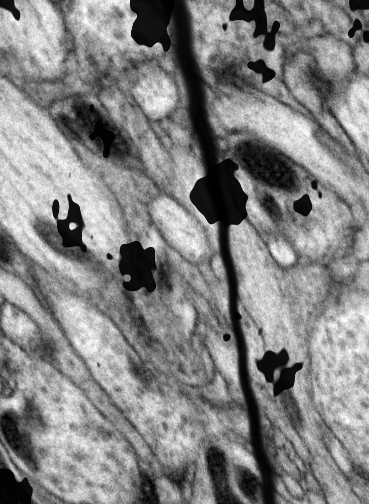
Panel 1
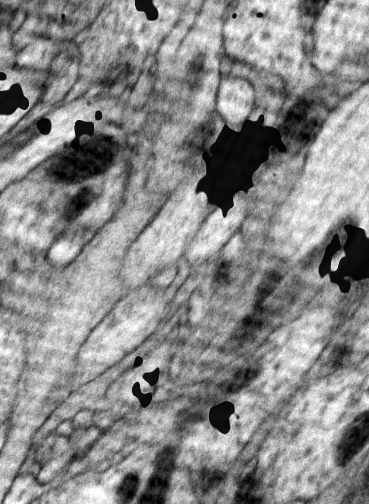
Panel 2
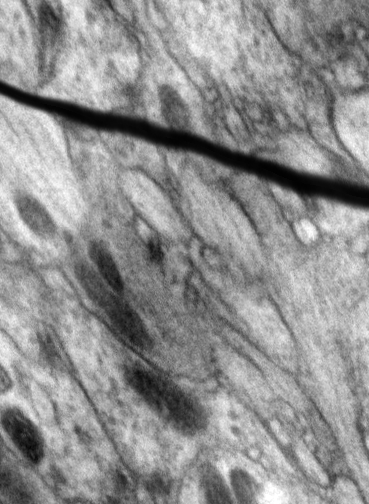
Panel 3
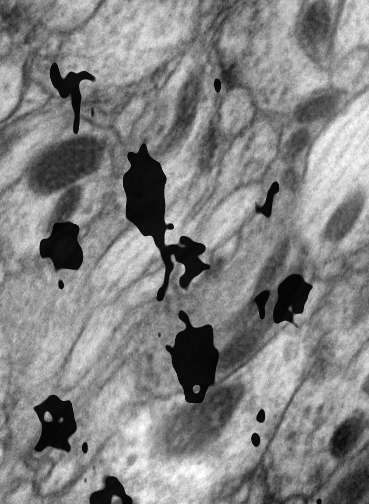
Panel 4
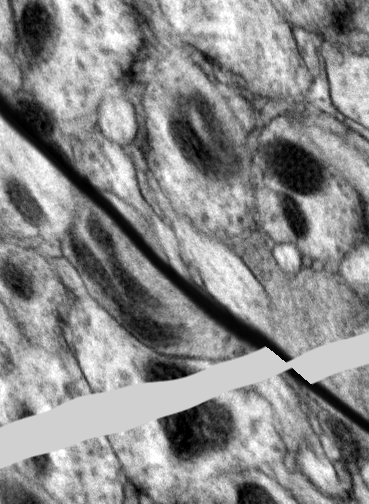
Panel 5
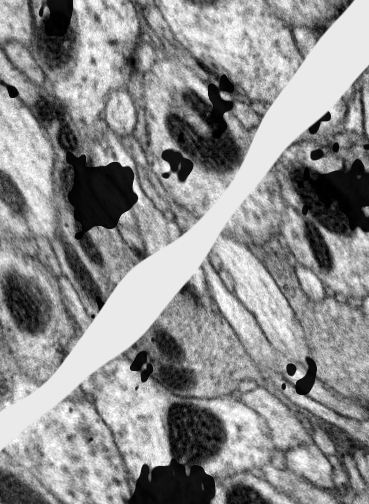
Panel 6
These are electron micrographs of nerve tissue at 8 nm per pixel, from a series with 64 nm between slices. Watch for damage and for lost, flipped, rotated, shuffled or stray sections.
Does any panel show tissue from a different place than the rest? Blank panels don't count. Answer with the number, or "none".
none

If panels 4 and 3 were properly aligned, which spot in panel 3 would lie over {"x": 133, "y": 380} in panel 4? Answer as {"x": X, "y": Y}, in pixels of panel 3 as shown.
{"x": 229, "y": 366}

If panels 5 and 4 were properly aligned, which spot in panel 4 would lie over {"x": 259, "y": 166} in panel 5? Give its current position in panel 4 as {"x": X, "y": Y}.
{"x": 102, "y": 161}

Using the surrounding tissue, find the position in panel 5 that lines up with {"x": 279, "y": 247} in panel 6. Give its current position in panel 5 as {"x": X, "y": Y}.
{"x": 258, "y": 238}

